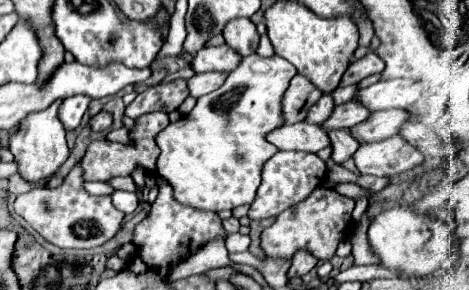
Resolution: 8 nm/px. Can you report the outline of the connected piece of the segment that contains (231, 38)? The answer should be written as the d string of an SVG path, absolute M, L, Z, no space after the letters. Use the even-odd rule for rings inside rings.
M232 20L224 32L222 32L226 44L236 50L242 58L250 56L256 52L260 36L256 32L256 26L250 20Z

